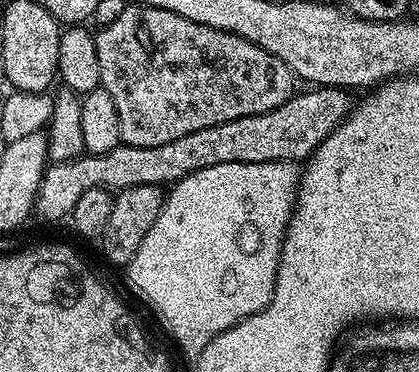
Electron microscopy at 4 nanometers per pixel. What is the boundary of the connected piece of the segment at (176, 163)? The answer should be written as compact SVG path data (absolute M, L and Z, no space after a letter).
M311 86L306 89L308 92L302 90L296 91L290 100L285 101L281 106L277 106L273 110L269 110L265 114L253 114L245 118L233 118L233 122L221 122L221 126L205 126L205 130L197 130L193 134L185 134L185 138L176 138L173 142L165 142L165 146L129 146L125 143L120 143L119 147L109 150L109 154L97 154L96 156L88 156L86 154L78 156L76 160L60 160L52 163L47 171L43 173L43 181L39 187L39 193L35 199L35 206L33 209L34 215L40 216L43 220L59 220L70 217L73 206L77 206L77 198L81 198L81 194L85 194L85 190L93 190L94 188L106 188L108 190L122 190L125 188L132 188L133 186L153 186L158 184L160 186L170 186L175 181L185 178L189 174L193 174L197 170L205 170L209 166L221 166L221 162L273 162L274 160L290 160L292 162L305 162L317 150L317 146L321 146L321 142L325 142L325 138L335 129L347 113L353 107L353 100L350 100L348 93L342 88L328 88L326 86Z

